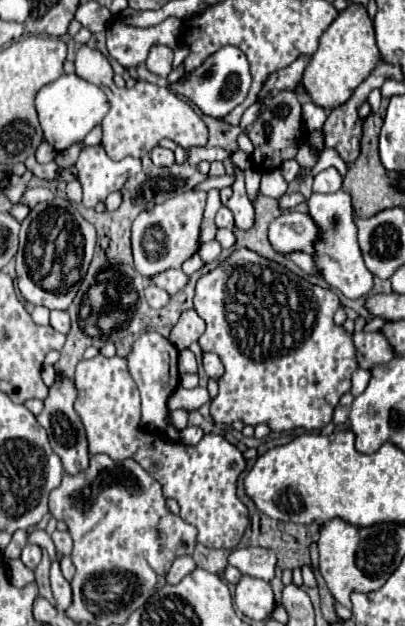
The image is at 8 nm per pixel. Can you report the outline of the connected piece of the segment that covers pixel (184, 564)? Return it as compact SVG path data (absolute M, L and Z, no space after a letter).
M178 556L172 564L172 568L166 574L168 584L178 584L184 576L188 576L196 568L196 562L190 556Z

